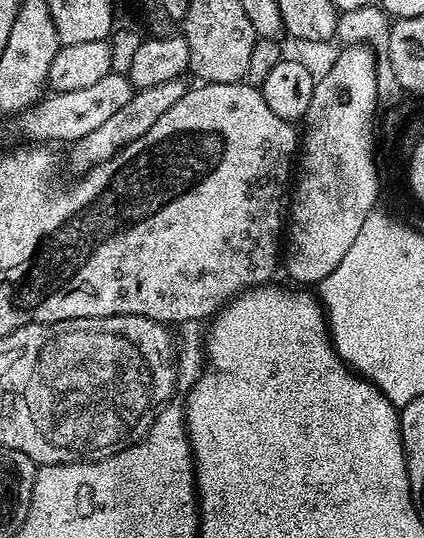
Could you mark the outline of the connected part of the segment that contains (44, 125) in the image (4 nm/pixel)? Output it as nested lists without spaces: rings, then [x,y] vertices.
[[[112,73],[101,77],[86,89],[73,89],[73,93],[60,91],[48,94],[42,101],[35,103],[18,118],[19,131],[35,145],[56,145],[76,143],[85,133],[93,133],[110,116],[115,115],[131,100],[133,88],[126,74]]]

